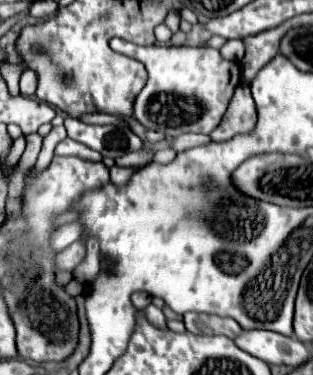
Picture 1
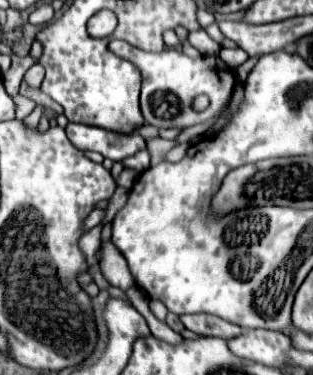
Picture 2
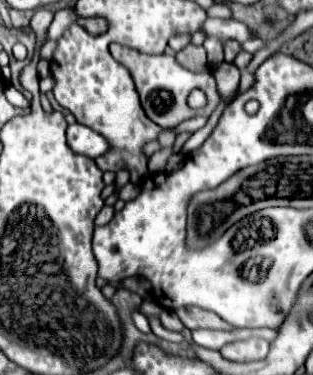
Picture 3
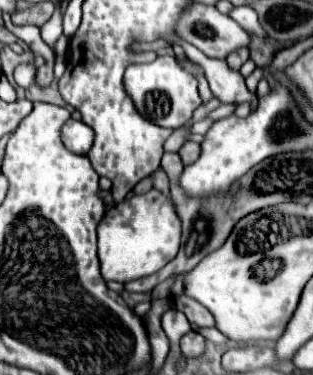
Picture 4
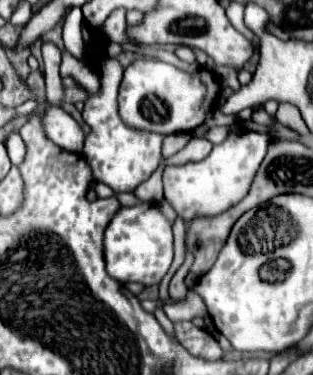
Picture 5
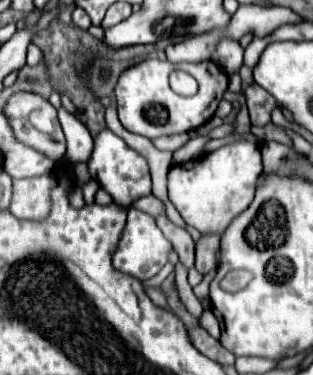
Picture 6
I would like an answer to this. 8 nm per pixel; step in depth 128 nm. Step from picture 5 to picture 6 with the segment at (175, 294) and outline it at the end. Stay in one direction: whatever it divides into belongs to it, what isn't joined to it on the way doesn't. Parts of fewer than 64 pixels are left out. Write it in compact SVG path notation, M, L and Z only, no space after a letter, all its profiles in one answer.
M162 212L162 214L156 218L156 224L158 224L160 230L164 232L164 236L172 242L172 246L174 246L174 250L176 250L180 262L184 264L184 268L190 270L190 268L194 266L194 240L192 240L192 236L190 236L184 228L176 226L176 224L166 216L166 212Z

